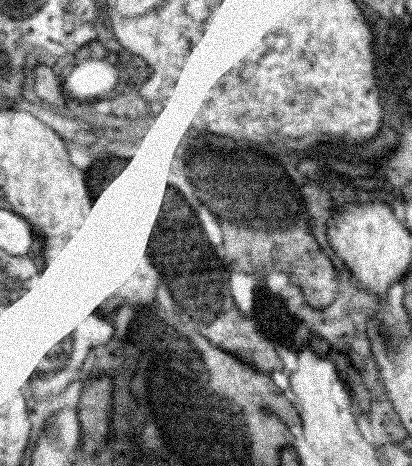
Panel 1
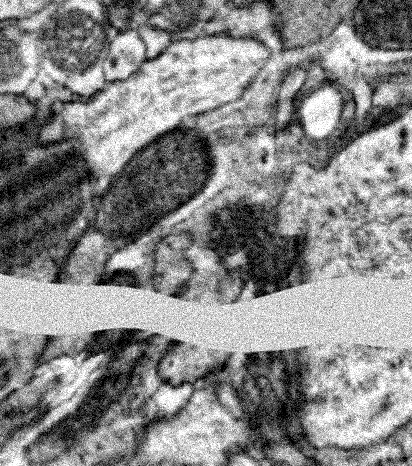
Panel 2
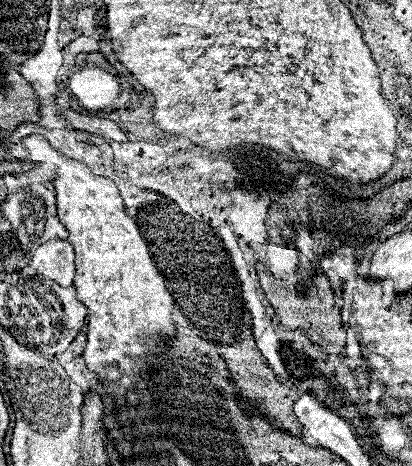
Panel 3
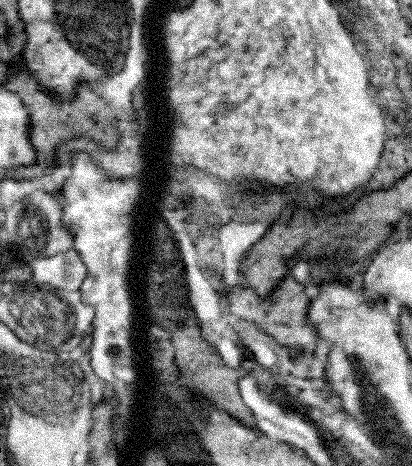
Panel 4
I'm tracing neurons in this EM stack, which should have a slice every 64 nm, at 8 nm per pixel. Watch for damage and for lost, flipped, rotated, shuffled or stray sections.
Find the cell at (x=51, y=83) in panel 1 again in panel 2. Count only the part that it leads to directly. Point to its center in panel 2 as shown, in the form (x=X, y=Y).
(x=294, y=80)

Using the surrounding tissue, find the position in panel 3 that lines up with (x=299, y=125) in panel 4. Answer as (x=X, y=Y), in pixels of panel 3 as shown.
(x=313, y=123)

